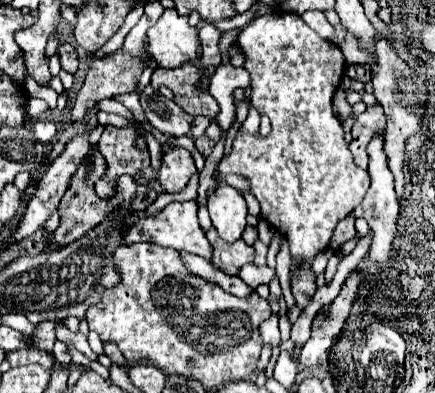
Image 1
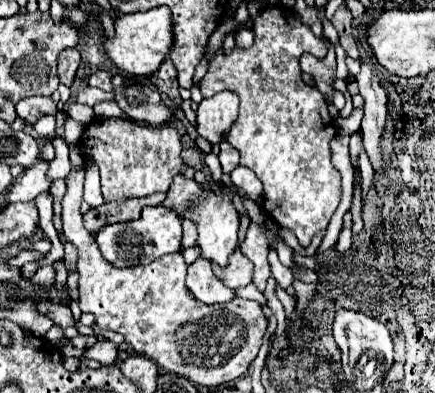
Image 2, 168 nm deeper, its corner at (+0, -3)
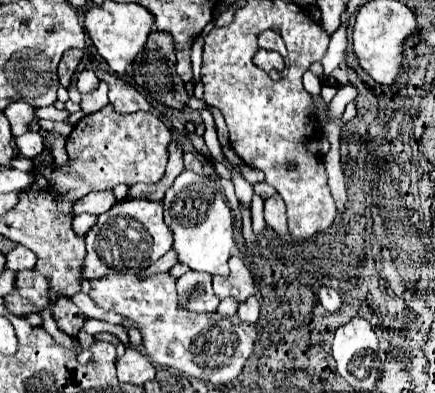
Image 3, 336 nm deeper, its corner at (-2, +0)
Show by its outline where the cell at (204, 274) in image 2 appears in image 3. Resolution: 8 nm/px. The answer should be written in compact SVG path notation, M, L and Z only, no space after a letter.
M186 272L178 278L178 294L186 308L196 312L214 312L220 298L212 290L212 276L206 272Z

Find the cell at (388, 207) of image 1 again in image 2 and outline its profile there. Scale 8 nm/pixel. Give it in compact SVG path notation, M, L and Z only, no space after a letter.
M362 63L362 71L356 79L360 87L360 95L364 97L364 119L362 119L362 143L370 157L370 163L376 173L382 169L382 153L380 153L380 137L384 133L386 121L386 93L382 89L380 79L376 77L374 69Z

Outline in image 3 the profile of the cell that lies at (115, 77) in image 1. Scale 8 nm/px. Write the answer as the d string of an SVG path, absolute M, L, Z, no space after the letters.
M101 81L92 94L84 94L82 104L80 104L82 112L92 114L92 112L98 112L100 108L104 108L108 104L108 90L108 85Z

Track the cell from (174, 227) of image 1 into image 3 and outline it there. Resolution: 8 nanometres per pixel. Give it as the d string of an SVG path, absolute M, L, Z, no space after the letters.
M124 200L98 216L98 222L90 228L84 242L86 242L84 276L90 280L114 272L124 274L142 272L142 268L148 268L172 248L174 234L164 222L162 202Z

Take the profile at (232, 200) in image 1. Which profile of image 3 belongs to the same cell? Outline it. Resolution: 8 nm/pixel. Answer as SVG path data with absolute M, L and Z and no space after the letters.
M184 170L164 196L164 220L174 232L178 262L184 262L190 270L228 276L228 258L234 250L232 210L226 204L218 178Z

